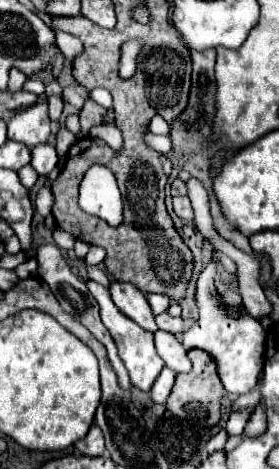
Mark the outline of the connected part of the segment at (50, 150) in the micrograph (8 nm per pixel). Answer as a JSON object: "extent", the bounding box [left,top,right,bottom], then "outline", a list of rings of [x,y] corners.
{"extent":[30,143,58,175],"outline":[[[40,143],[32,149],[32,161],[30,165],[40,173],[40,175],[48,175],[58,163],[58,153],[56,147],[52,143]]]}

